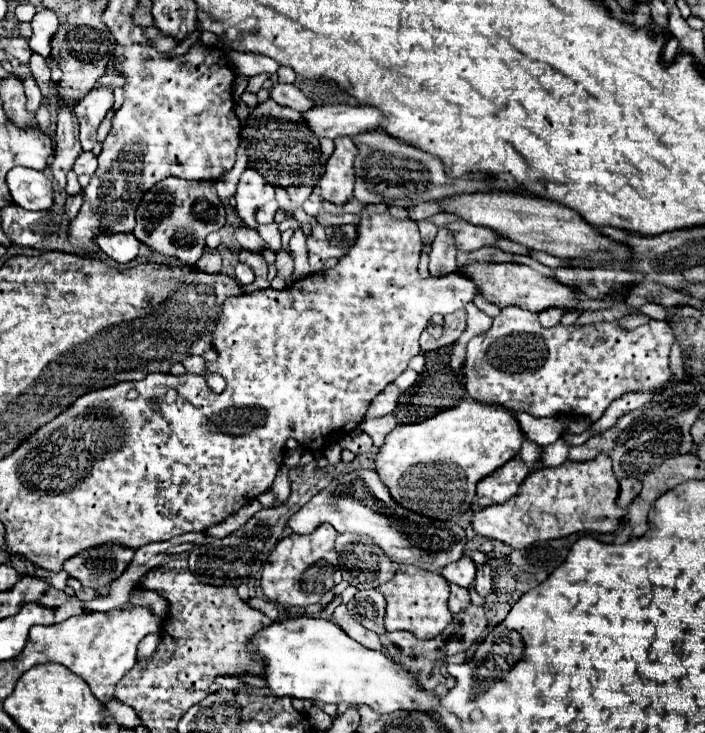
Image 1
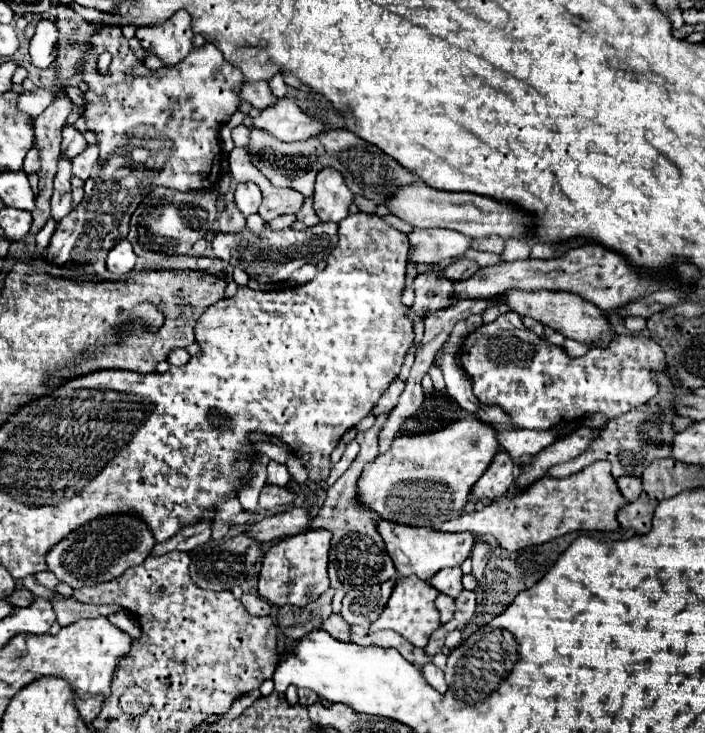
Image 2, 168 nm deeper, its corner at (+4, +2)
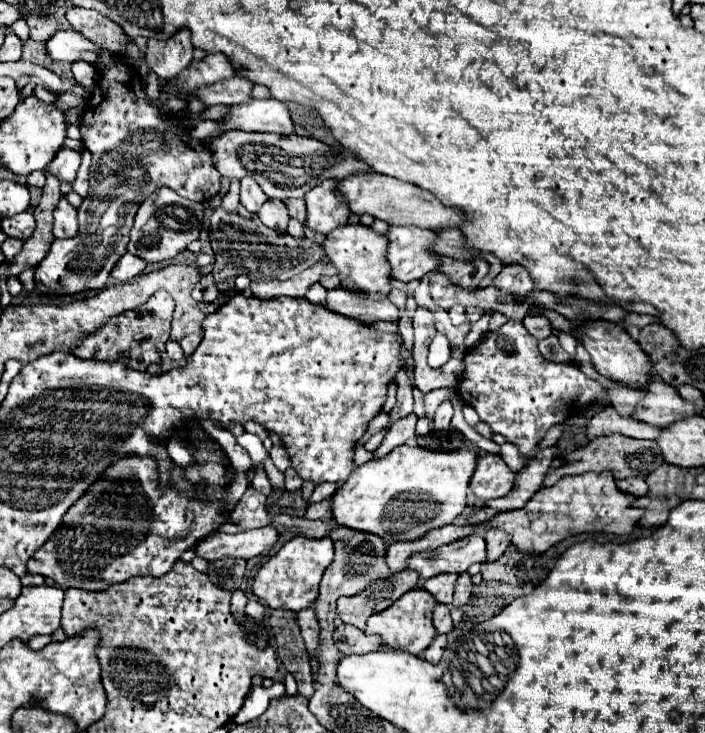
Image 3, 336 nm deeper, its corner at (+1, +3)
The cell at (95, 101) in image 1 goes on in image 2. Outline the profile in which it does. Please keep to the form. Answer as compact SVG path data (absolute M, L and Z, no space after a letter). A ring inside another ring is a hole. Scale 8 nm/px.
M64 126L62 138L64 138L64 140L62 140L62 154L68 156L68 158L78 156L78 154L88 146L84 134L82 134L80 130L76 130L74 126Z

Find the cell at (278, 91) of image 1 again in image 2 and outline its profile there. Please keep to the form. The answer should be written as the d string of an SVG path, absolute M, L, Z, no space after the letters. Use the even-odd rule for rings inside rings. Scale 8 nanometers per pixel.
M260 80L260 82L244 82L242 90L240 90L240 98L250 102L254 108L268 108L272 104L276 104L276 96L272 94L272 90L268 88L268 82Z

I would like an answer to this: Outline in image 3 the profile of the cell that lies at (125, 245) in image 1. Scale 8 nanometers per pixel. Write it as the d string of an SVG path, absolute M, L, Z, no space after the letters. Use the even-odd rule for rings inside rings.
M125 253L125 255L117 261L117 265L113 267L111 277L113 277L115 281L119 281L119 283L125 283L125 281L131 281L133 277L141 275L141 273L145 271L145 267L147 267L147 263L145 263L143 259L135 257L135 255L131 255L131 253Z

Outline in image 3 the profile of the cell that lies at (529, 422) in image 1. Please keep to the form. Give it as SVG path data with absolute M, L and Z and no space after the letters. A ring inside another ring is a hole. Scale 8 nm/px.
M437 333L429 345L429 365L441 367L441 361L449 361L449 357L451 357L451 349L447 337Z

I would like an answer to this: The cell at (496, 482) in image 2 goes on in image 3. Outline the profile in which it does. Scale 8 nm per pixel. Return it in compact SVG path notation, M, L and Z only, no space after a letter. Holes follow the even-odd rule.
M481 453L477 457L477 467L471 477L471 491L483 499L499 499L505 497L515 483L515 473L507 467L507 463L493 453Z

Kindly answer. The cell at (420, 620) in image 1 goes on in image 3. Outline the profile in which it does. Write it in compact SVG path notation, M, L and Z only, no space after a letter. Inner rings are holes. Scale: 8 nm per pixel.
M415 589L415 593L407 593L407 597L401 597L391 609L385 609L383 613L377 613L375 617L367 619L365 633L375 633L381 637L381 643L393 649L403 649L413 655L421 655L423 649L433 641L435 627L433 627L433 609L437 601L431 597L431 593L423 593L423 589Z

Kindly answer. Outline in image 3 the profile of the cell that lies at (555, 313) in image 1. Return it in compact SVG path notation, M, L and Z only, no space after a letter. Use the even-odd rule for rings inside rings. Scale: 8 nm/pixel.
M527 315L523 319L523 325L525 329L535 337L535 339L545 339L553 333L551 325L549 325L549 319L545 315Z

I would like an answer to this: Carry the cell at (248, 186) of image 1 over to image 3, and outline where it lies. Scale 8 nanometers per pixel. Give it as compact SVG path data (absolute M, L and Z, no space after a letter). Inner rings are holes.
M243 177L241 179L241 205L247 211L257 213L265 201L267 201L267 195L263 193L263 189L259 189L259 185L251 181L251 177Z

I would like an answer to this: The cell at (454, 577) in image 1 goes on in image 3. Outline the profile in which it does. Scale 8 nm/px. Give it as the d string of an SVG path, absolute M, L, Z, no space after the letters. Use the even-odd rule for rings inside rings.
M443 573L439 577L431 577L423 583L423 589L429 591L437 603L445 603L445 605L451 605L453 601L453 585L457 581L457 575L455 573Z

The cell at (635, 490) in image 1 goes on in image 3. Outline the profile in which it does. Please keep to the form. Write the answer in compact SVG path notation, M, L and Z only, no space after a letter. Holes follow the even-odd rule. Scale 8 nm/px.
M635 477L635 479L631 479L631 481L617 481L617 487L619 487L621 491L633 493L635 497L641 497L641 495L647 493L647 483L645 483L643 479L639 479L639 477Z

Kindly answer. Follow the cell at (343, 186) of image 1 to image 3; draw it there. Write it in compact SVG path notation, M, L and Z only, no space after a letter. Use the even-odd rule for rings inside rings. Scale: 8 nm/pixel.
M335 179L321 181L305 195L307 205L305 227L323 235L329 235L333 229L345 225L349 217L347 205L339 205L339 201L335 201L335 193L331 193L333 183Z

